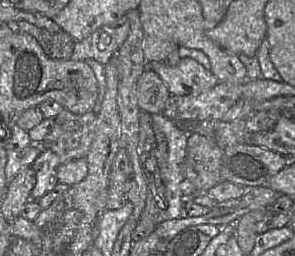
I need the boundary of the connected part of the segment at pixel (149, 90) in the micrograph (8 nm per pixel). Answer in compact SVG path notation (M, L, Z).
M147 67L140 75L137 84L140 110L150 114L162 113L170 96L171 94L161 77Z

